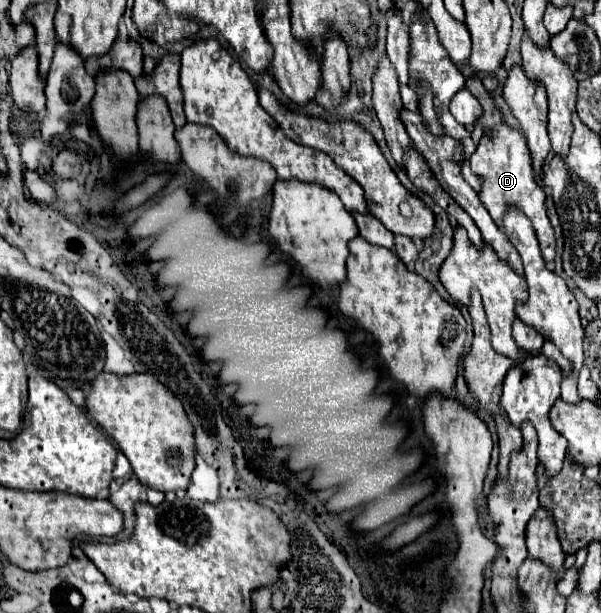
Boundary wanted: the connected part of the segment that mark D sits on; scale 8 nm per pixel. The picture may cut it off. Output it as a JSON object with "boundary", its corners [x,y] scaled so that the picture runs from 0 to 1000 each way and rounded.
{"boundary":[[[829,204],[819,214],[819,220],[802,223],[795,243],[782,256],[782,272],[785,272],[785,279],[792,285],[802,289],[802,305],[799,305],[795,321],[799,321],[802,334],[812,341],[812,347],[819,351],[819,357],[825,361],[829,374],[835,380],[842,380],[842,374],[835,367],[839,347],[845,341],[852,341],[852,338],[865,341],[885,361],[885,370],[892,377],[892,387],[895,387],[905,426],[918,426],[922,423],[925,393],[922,393],[918,367],[912,361],[908,338],[905,338],[908,315],[905,315],[905,305],[892,295],[892,285],[889,285],[889,276],[885,276],[882,243],[879,243],[872,223],[855,207],[849,207],[849,204]]]}

